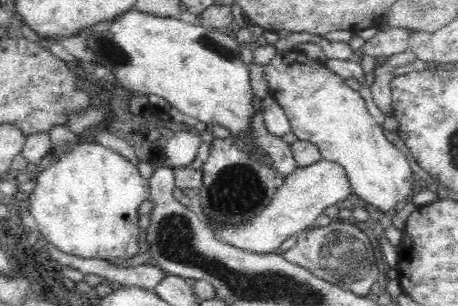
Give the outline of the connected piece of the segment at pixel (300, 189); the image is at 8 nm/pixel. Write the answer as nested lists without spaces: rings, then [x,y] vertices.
[[[321,159],[315,164],[296,168],[291,174],[286,175],[283,186],[273,196],[273,200],[243,224],[212,224],[204,216],[202,218],[224,243],[241,250],[271,253],[289,236],[297,235],[311,227],[326,208],[345,200],[352,193],[345,169],[339,163]]]

